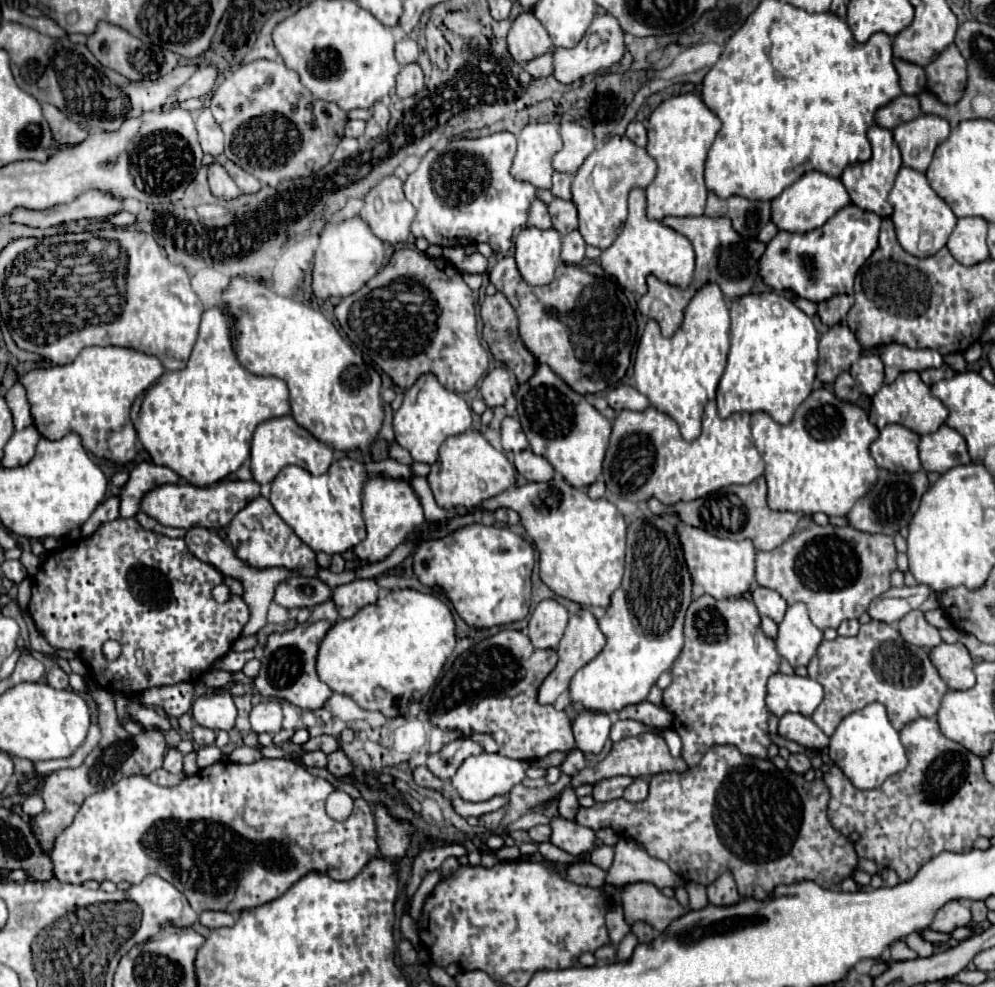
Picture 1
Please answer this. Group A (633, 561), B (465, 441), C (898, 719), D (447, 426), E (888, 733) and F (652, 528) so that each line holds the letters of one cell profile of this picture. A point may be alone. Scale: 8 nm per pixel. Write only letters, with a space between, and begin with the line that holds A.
A F
B
C
D
E

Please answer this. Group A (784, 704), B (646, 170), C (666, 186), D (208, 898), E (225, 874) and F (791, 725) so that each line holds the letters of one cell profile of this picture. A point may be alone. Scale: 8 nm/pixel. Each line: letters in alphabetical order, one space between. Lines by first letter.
A
B
C
D E
F

